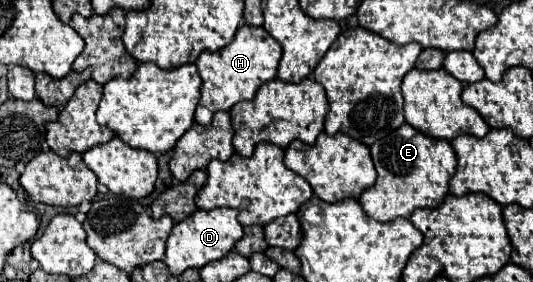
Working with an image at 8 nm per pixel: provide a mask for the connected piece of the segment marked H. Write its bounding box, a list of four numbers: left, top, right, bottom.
[196,24,282,126]

